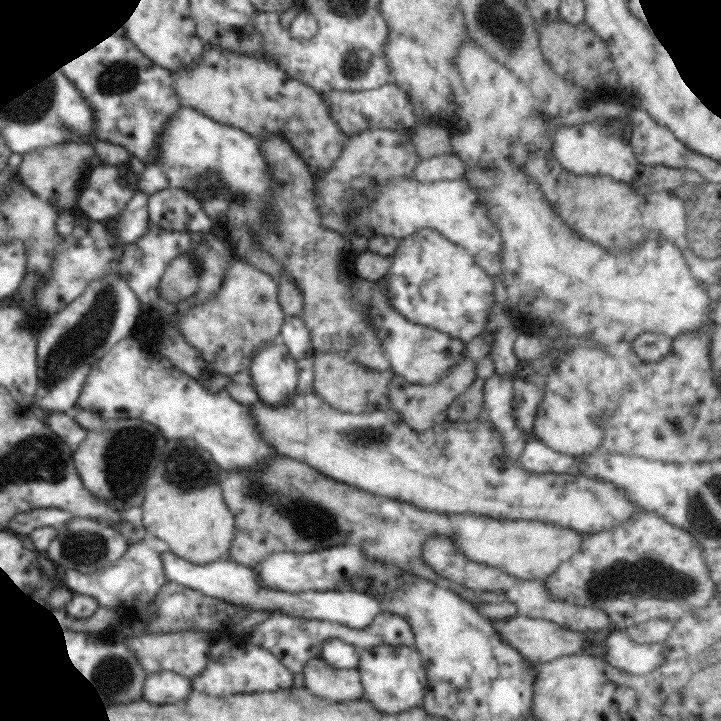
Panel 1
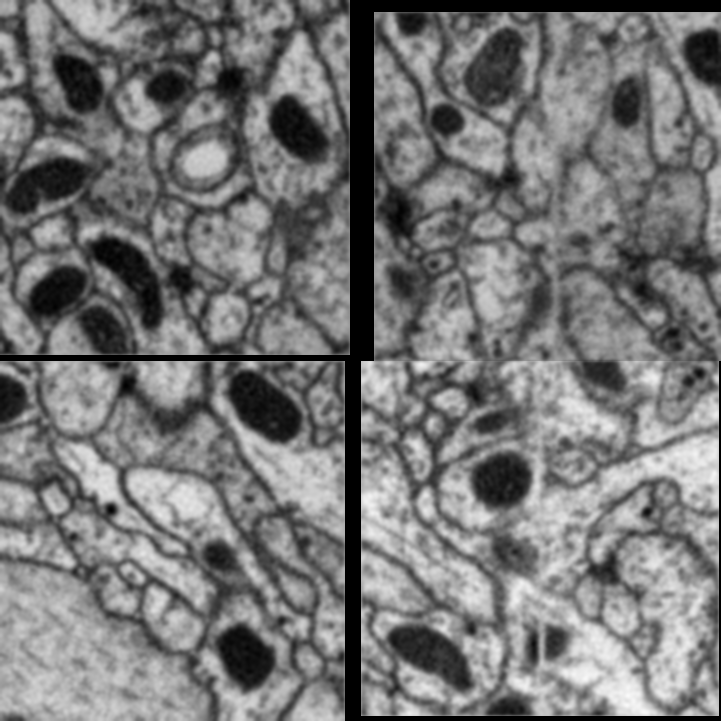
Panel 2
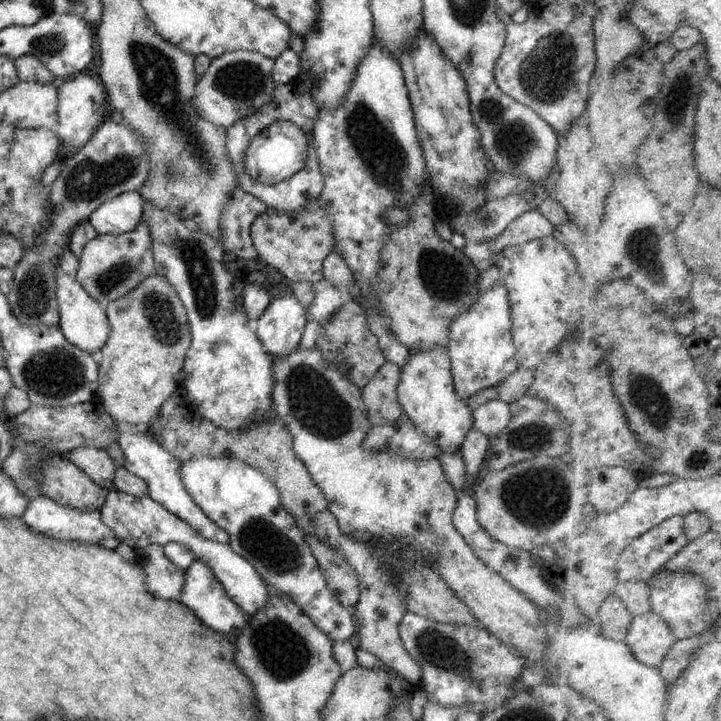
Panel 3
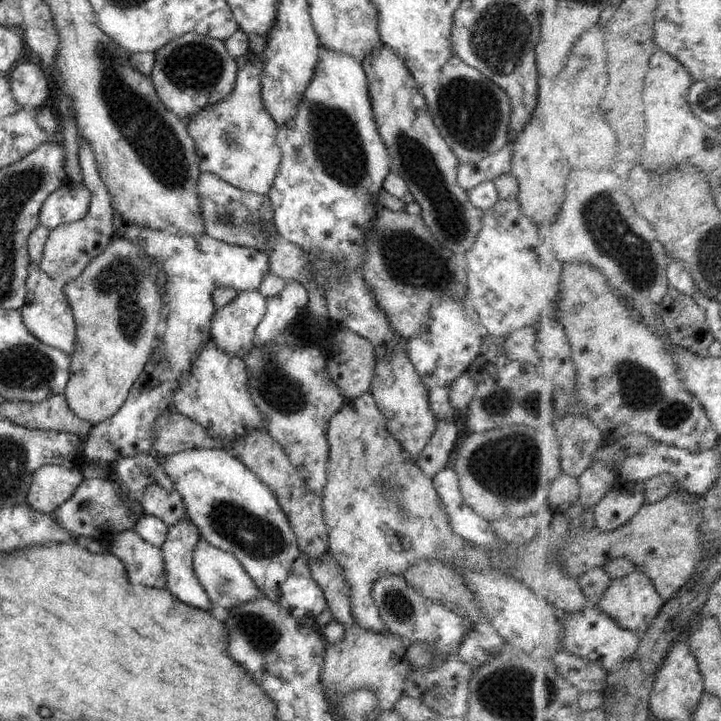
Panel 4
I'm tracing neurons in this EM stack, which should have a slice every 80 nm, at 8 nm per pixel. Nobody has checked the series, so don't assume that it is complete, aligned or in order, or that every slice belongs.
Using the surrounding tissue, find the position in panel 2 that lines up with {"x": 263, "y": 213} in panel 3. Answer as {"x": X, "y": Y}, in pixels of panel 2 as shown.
{"x": 200, "y": 219}

